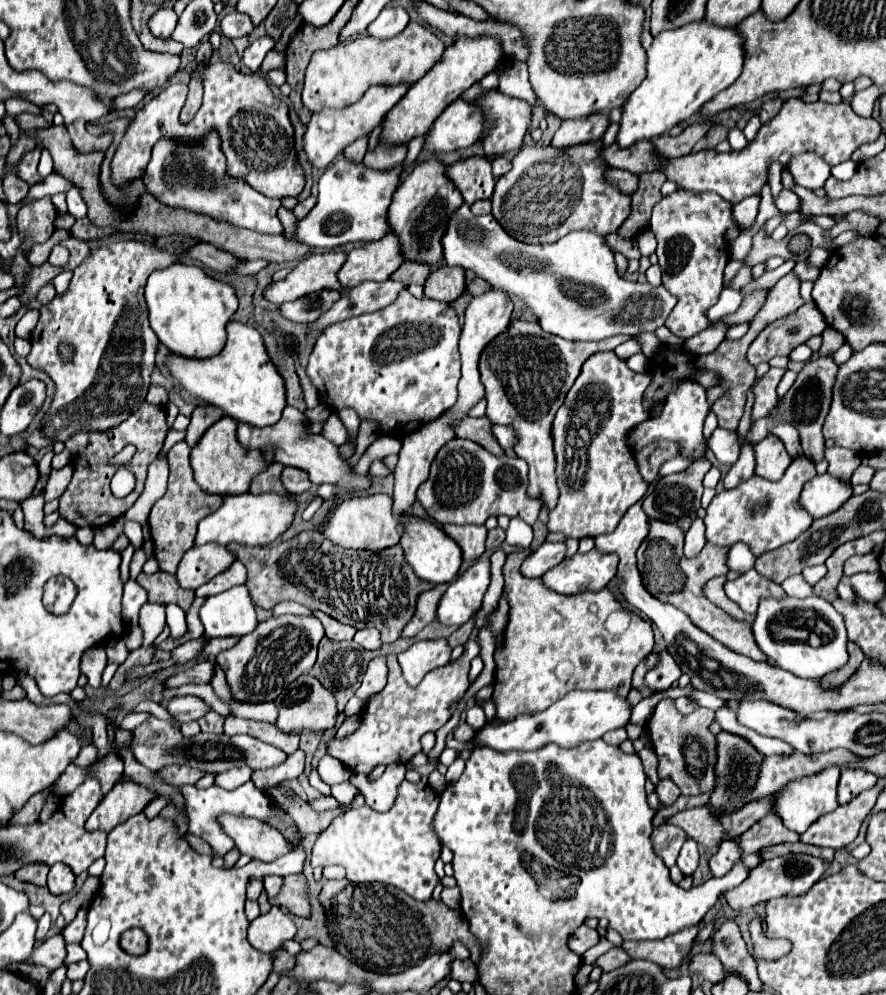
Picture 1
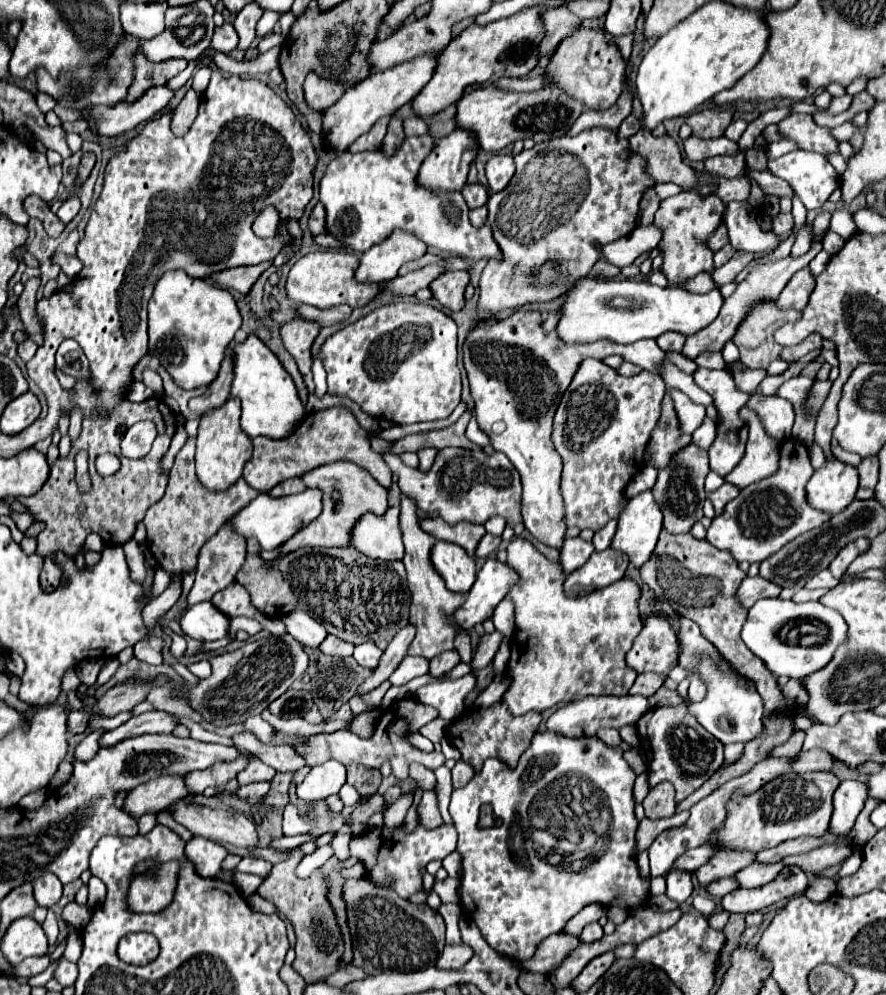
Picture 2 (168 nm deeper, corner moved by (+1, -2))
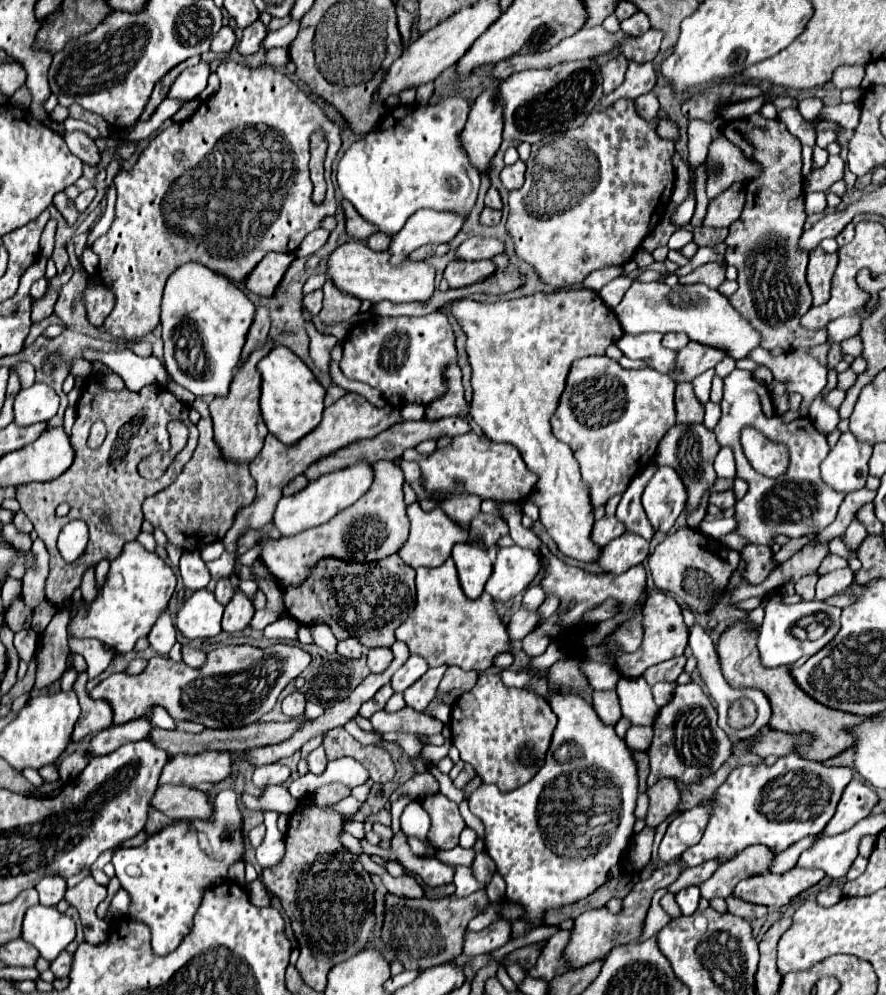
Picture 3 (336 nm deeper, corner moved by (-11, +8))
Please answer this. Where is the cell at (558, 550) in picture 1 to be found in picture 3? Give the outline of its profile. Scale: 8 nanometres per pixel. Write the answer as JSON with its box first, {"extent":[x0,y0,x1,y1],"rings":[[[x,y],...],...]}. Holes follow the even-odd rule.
{"extent":[592,516,626,546],"rings":[[[604,516],[602,520],[596,520],[592,530],[592,540],[598,546],[606,546],[610,540],[622,536],[626,532],[626,526],[616,516]]]}

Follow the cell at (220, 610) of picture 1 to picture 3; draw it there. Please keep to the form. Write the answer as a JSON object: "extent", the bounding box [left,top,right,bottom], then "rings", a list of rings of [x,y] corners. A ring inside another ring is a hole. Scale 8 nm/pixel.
{"extent":[176,590,224,640],"rings":[[[208,590],[192,592],[176,614],[176,628],[188,640],[206,640],[220,634],[224,606],[216,602],[214,594]]]}

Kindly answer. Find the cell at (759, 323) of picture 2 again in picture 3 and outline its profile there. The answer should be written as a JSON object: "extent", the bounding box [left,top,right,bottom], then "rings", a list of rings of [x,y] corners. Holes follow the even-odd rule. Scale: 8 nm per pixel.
{"extent":[722,114,828,352],"rings":[[[762,114],[732,120],[722,132],[748,160],[760,164],[760,174],[744,184],[746,206],[742,216],[730,226],[730,234],[724,240],[724,260],[738,270],[738,290],[728,300],[762,334],[762,348],[766,350],[782,348],[784,352],[794,352],[826,344],[828,330],[808,330],[800,324],[800,318],[812,306],[806,282],[808,252],[798,248],[806,222],[802,144],[780,120],[766,120]]]}

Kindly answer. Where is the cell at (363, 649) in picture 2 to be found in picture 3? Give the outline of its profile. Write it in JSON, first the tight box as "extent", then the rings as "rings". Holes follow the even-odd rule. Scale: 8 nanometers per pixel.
{"extent":[368,648,392,674],"rings":[[[374,648],[368,652],[368,668],[372,674],[384,672],[392,662],[392,652],[390,648]]]}

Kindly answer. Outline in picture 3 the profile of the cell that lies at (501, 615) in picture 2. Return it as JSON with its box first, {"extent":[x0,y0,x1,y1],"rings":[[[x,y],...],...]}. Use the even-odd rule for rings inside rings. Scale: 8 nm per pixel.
{"extent":[522,584,546,610],"rings":[[[532,584],[532,586],[524,592],[522,606],[524,606],[524,608],[528,608],[528,610],[536,610],[536,608],[540,608],[540,604],[544,602],[544,598],[546,598],[546,594],[544,594],[542,586]]]}

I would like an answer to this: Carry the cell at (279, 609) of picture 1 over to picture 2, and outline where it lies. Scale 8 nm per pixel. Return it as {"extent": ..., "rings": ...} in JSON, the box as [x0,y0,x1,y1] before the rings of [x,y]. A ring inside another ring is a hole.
{"extent":[280,610,328,648],"rings":[[[292,610],[292,612],[284,614],[280,620],[286,624],[286,630],[298,642],[302,640],[302,644],[308,648],[318,648],[322,638],[326,638],[326,634],[328,634],[326,628],[318,620],[314,620],[310,614],[306,614],[302,610]]]}

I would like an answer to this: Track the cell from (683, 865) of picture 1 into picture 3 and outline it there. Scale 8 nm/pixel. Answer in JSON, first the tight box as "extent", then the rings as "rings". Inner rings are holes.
{"extent":[676,886,700,916],"rings":[[[690,886],[690,888],[684,888],[682,892],[676,894],[676,902],[682,910],[682,916],[690,916],[696,912],[698,908],[698,900],[700,900],[700,890],[696,886]]]}

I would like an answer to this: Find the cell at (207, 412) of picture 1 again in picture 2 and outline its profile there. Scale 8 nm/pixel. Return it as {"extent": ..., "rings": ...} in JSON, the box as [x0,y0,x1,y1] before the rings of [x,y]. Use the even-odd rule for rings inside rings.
{"extent":[188,356,232,416],"rings":[[[226,356],[222,360],[222,366],[220,366],[220,372],[218,372],[218,378],[206,388],[206,392],[202,396],[196,396],[188,402],[188,408],[192,412],[198,412],[200,416],[214,410],[214,408],[220,408],[226,400],[228,400],[228,392],[230,392],[230,382],[232,382],[232,356]]]}

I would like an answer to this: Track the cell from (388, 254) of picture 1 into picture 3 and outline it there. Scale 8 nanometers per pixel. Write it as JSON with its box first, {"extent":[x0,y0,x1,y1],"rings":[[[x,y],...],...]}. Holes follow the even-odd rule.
{"extent":[390,210,466,264],"rings":[[[418,210],[410,216],[406,226],[392,238],[390,252],[392,264],[398,264],[408,258],[410,252],[424,244],[442,244],[450,242],[464,226],[466,218],[456,212],[438,212],[438,210]]]}

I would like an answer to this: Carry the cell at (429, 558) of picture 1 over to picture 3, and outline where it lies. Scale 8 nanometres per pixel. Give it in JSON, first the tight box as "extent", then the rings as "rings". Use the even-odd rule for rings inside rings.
{"extent":[452,544,492,600],"rings":[[[456,544],[452,550],[452,560],[458,570],[460,586],[470,600],[476,600],[492,574],[492,558],[486,550],[474,544]]]}

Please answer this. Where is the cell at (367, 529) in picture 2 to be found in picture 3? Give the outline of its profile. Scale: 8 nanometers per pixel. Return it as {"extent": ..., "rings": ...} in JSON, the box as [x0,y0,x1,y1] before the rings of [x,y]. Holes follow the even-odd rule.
{"extent":[398,502,476,568],"rings":[[[414,502],[412,506],[408,506],[408,518],[410,518],[410,538],[404,544],[404,548],[398,552],[398,556],[410,568],[418,568],[418,566],[436,568],[442,562],[446,562],[446,558],[450,556],[450,552],[452,552],[452,548],[456,544],[460,544],[460,542],[476,542],[476,540],[470,538],[470,530],[468,528],[462,528],[454,520],[450,520],[440,508],[424,512],[420,508],[420,504]]]}

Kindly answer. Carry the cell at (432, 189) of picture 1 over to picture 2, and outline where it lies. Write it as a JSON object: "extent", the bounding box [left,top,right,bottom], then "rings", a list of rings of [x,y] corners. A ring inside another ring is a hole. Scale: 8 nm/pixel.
{"extent":[418,130,478,192],"rings":[[[454,130],[442,138],[418,172],[418,186],[428,190],[454,192],[462,190],[468,176],[468,166],[478,152],[478,144],[466,130]]]}

